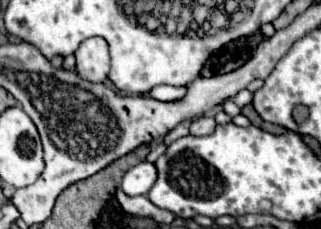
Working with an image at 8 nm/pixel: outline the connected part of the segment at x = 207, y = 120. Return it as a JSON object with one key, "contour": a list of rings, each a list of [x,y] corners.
{"contour":[[[201,117],[201,119],[197,119],[197,121],[191,123],[191,135],[203,137],[203,135],[213,133],[215,127],[217,127],[217,123],[215,123],[213,117]]]}

